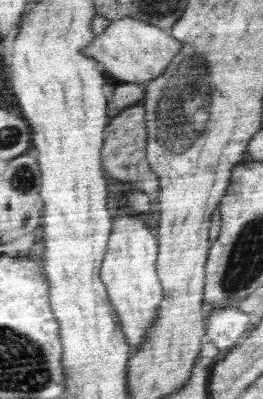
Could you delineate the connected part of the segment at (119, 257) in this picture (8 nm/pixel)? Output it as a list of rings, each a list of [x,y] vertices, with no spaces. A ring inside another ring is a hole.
[[[115,204],[115,217],[113,234],[108,240],[105,258],[100,269],[100,279],[105,287],[107,298],[116,310],[117,317],[120,318],[121,329],[124,330],[125,341],[129,343],[132,353],[137,352],[141,345],[145,344],[147,333],[153,327],[153,321],[156,321],[157,309],[160,308],[164,300],[164,289],[161,286],[159,273],[155,271],[155,261],[157,261],[157,239],[153,233],[139,221],[129,215],[129,209],[121,207],[121,204]]]

